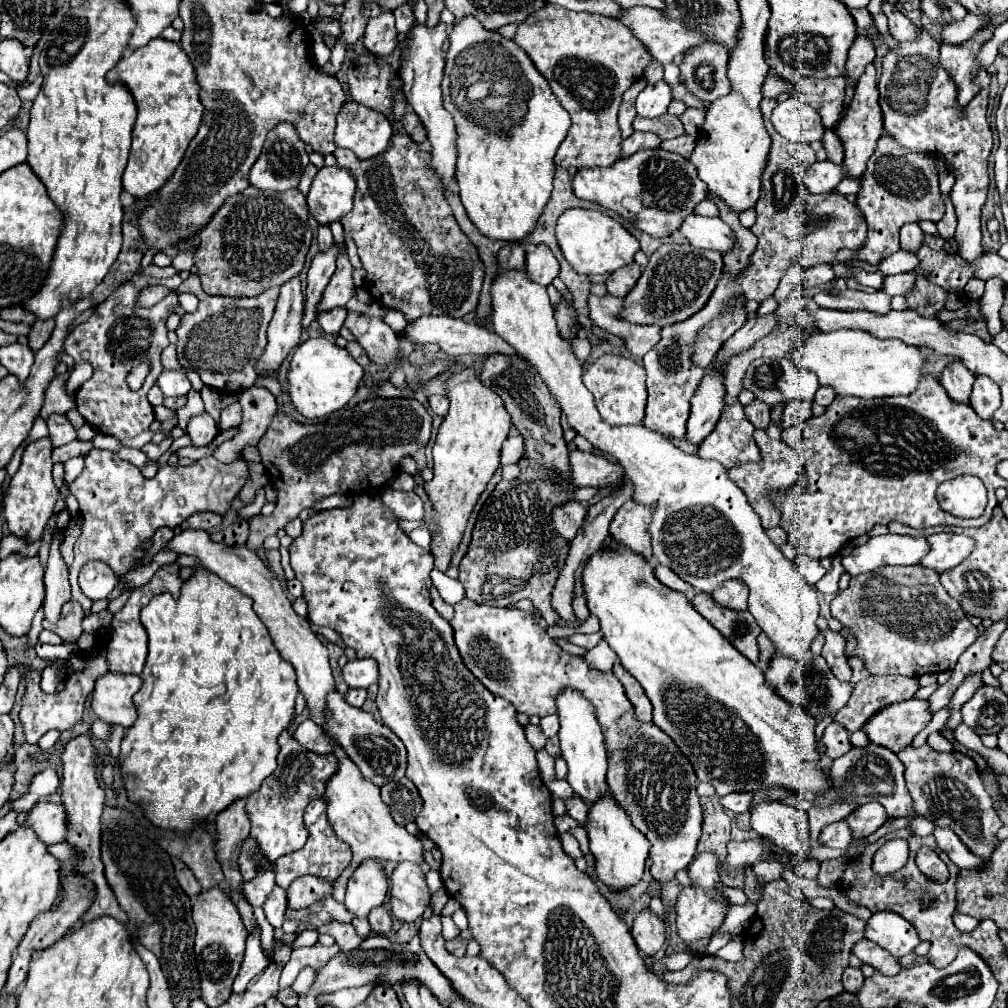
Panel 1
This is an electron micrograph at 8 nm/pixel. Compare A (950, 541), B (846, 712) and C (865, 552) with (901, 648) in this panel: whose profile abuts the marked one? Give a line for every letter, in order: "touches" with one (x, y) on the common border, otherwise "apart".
A: touches (929, 567)
B: touches (894, 674)
C: touches (883, 565)

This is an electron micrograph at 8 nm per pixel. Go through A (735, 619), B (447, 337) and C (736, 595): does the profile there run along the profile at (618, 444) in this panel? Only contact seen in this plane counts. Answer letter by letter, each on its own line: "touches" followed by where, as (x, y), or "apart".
A: touches (755, 620)
B: touches (503, 339)
C: touches (743, 584)

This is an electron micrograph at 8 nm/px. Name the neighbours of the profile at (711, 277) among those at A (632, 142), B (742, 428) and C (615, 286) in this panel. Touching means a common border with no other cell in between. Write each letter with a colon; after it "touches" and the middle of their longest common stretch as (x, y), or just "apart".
A: apart
B: apart
C: touches (635, 284)

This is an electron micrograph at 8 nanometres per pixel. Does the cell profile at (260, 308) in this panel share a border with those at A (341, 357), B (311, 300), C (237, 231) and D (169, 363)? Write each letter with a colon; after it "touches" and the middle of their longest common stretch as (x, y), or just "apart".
A: apart
B: apart
C: touches (230, 296)
D: touches (177, 358)

